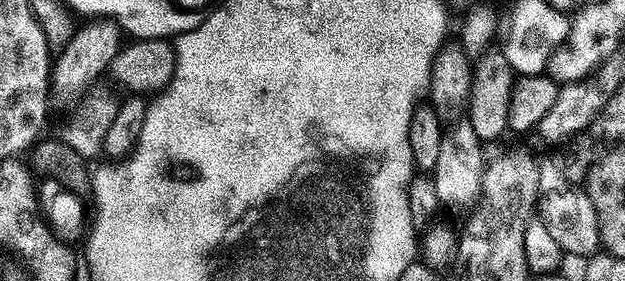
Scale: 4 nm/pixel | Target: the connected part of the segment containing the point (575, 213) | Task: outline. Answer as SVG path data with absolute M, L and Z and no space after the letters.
M549 164L541 170L540 184L538 186L538 217L544 220L544 224L554 237L555 243L559 244L561 250L566 255L583 256L589 258L598 253L601 243L601 233L599 232L598 217L595 213L594 205L591 204L588 191L567 180L566 172L562 165Z

